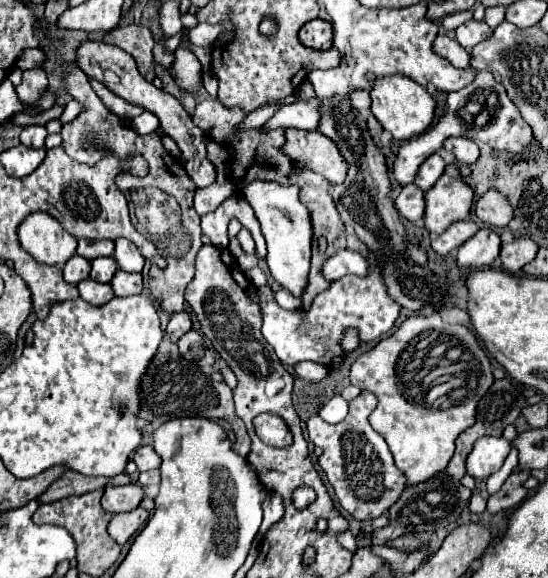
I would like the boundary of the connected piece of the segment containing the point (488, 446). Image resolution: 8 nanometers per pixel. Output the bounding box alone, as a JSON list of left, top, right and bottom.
[466,437,510,479]

